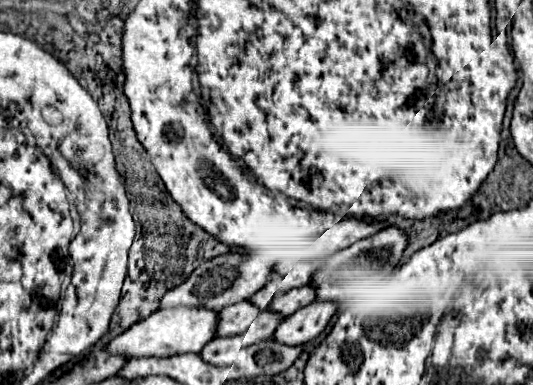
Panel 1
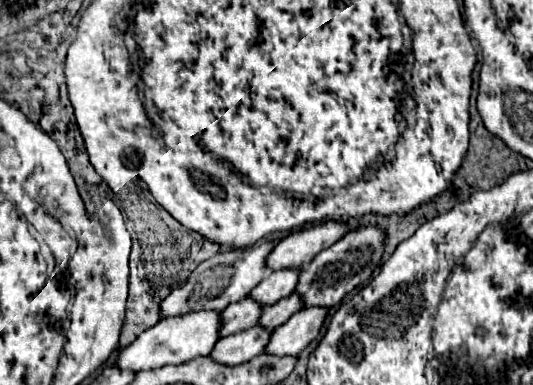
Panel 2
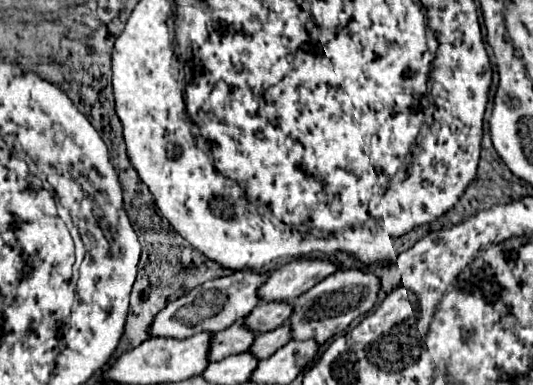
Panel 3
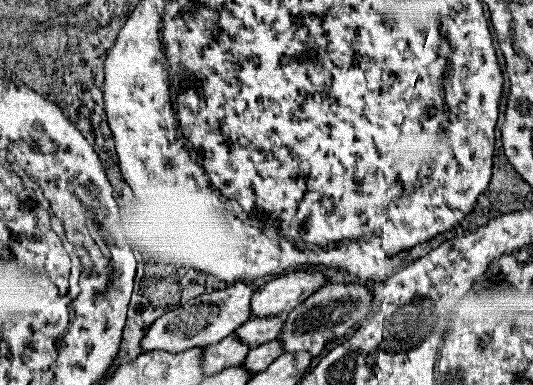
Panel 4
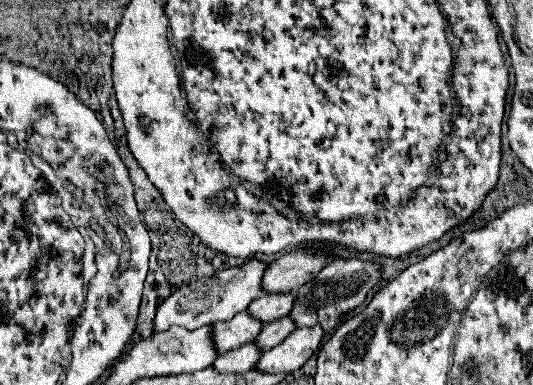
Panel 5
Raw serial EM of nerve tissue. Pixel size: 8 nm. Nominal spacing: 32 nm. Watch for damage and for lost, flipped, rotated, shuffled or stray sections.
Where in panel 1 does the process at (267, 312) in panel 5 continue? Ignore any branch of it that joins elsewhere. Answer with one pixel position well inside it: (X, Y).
(297, 273)

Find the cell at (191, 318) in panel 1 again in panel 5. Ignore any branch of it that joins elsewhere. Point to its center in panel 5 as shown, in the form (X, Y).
(174, 352)

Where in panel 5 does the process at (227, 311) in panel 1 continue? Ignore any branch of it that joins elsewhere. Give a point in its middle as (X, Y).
(228, 336)

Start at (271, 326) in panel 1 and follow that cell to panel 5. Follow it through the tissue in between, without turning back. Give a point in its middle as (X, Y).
(249, 354)

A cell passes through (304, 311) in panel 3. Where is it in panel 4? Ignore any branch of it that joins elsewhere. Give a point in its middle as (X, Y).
(328, 315)

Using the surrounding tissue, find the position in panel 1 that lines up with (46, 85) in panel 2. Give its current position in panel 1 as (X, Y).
(98, 49)

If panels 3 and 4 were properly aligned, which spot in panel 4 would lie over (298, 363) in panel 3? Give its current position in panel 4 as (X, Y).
(297, 372)

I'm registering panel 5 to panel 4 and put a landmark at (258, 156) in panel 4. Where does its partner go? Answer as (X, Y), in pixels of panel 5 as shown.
(269, 129)

